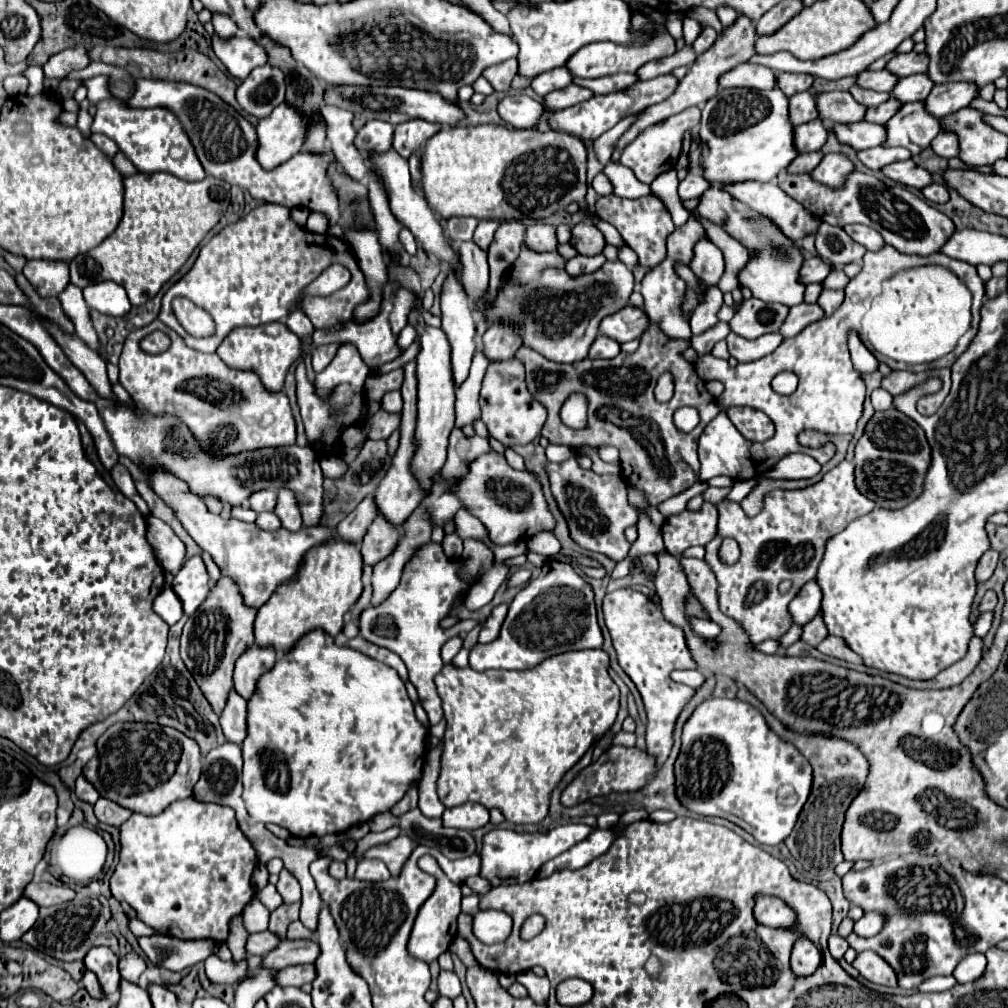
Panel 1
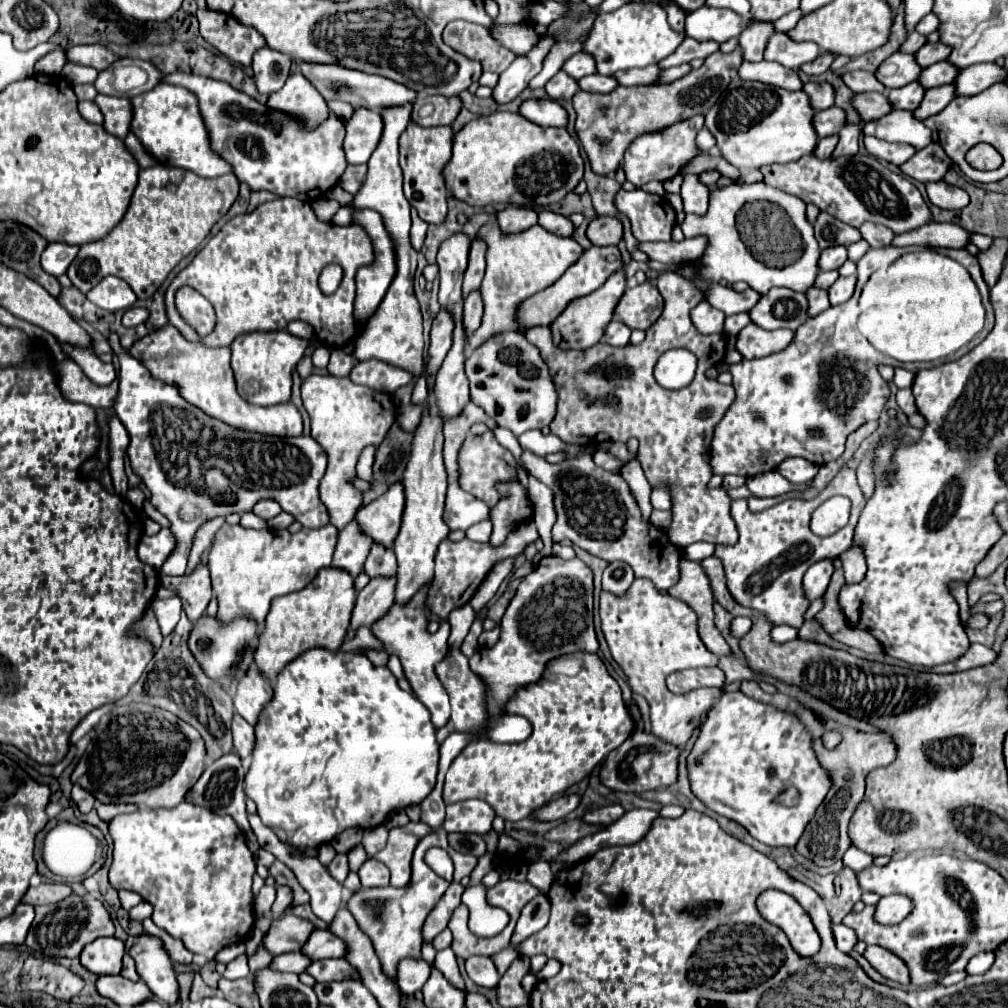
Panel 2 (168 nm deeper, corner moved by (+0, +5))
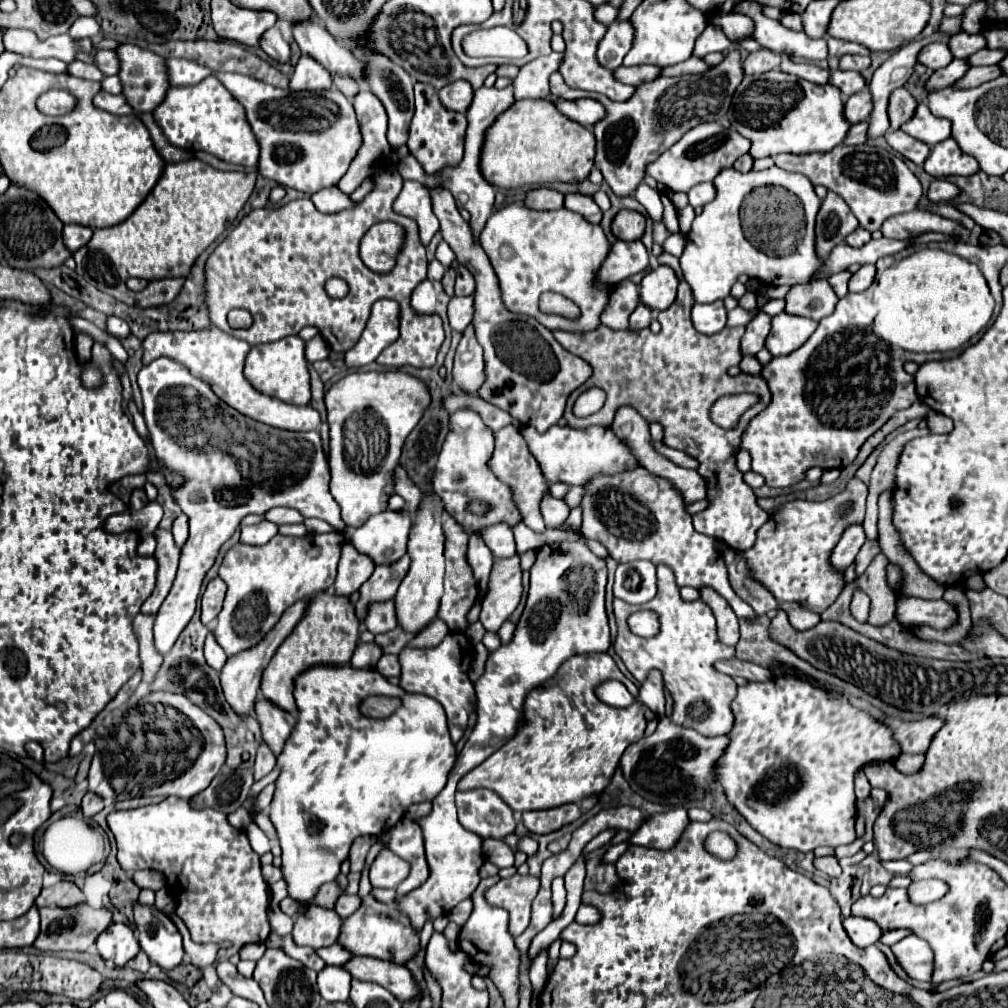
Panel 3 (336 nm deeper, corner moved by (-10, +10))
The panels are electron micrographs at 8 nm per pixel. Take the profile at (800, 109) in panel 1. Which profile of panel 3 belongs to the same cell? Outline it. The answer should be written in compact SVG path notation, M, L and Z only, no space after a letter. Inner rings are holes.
M840 69L832 71L828 83L834 85L834 87L838 87L844 97L850 97L850 95L854 95L854 93L858 93L858 91L864 89L862 75L854 73L854 71L840 71Z

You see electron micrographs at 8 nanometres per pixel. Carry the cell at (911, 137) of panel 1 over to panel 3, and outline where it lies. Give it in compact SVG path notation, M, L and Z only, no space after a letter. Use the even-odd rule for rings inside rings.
M990 65L990 67L970 67L966 71L966 75L962 79L958 79L954 83L956 89L970 89L970 87L978 87L986 81L992 81L994 77L1000 75L1000 69L996 65Z

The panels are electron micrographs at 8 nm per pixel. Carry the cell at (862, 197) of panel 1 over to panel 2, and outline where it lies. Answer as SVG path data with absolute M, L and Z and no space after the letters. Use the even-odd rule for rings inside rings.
M808 154L796 162L762 166L764 182L788 194L802 198L806 204L816 204L820 210L834 214L838 220L860 228L866 220L892 228L896 234L914 230L930 222L930 210L918 188L900 174L886 168L870 154L854 154L820 160Z

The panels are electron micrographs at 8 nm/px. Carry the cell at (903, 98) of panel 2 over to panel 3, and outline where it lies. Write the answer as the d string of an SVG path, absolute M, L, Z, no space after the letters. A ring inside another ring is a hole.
M954 59L948 67L942 67L938 71L934 71L926 83L924 83L924 91L930 93L930 91L938 91L938 89L946 89L948 85L952 85L954 81L958 81L964 73L966 73L968 65L964 59Z

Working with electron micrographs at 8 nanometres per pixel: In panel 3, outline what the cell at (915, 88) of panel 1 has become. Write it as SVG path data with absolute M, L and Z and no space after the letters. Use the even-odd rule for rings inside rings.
M980 49L978 53L974 53L974 55L970 55L966 61L968 61L968 65L970 67L978 67L978 65L996 65L1002 57L1004 57L1006 53L1002 53L1002 51L992 51L992 49Z

